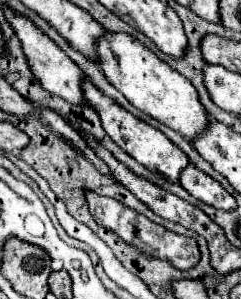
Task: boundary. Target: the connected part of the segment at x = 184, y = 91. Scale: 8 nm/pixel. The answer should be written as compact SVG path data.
M106 33L106 37L98 43L98 55L100 55L100 69L108 77L108 81L142 113L154 117L162 125L178 131L186 141L194 141L198 133L208 125L210 115L200 105L200 97L182 77L178 71L174 71L170 65L160 61L152 51L148 51L140 41L126 33Z

